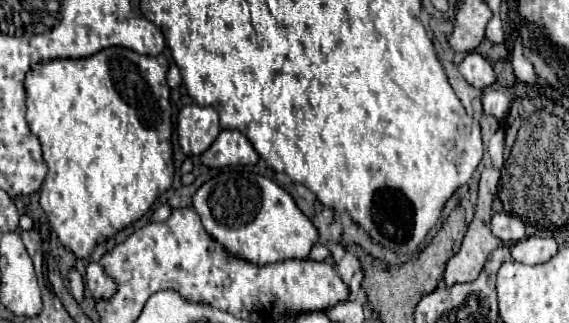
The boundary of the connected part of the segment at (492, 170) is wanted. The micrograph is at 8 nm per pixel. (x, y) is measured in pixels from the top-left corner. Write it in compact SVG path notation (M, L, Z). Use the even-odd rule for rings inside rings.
M494 165L490 167L484 167L482 169L482 177L480 177L480 191L478 191L478 203L476 203L476 209L474 209L474 219L472 223L468 225L468 231L464 235L464 241L462 241L462 247L456 255L452 255L446 263L446 271L444 271L444 281L446 285L454 285L454 283L464 283L464 281L474 281L478 277L478 273L482 271L484 263L486 263L486 257L502 245L502 241L498 237L492 235L490 231L490 217L492 217L492 201L494 201L494 195L496 195L496 187L498 187L498 181L500 181L500 169L496 169Z

